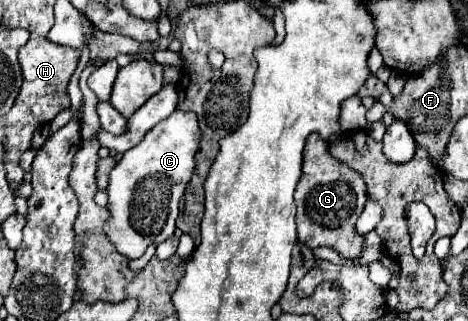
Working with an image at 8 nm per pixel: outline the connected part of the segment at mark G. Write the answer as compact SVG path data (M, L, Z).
M310 134L306 140L302 178L296 186L294 200L298 206L298 240L302 244L310 248L332 246L346 260L358 260L362 256L364 236L356 232L356 220L366 202L366 184L356 170L330 154L328 144L318 134Z

